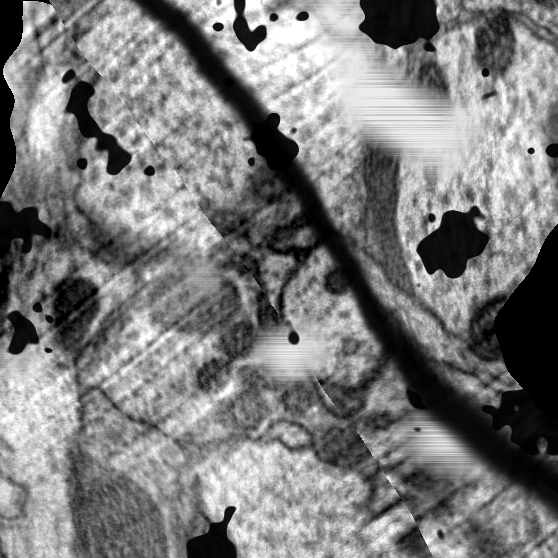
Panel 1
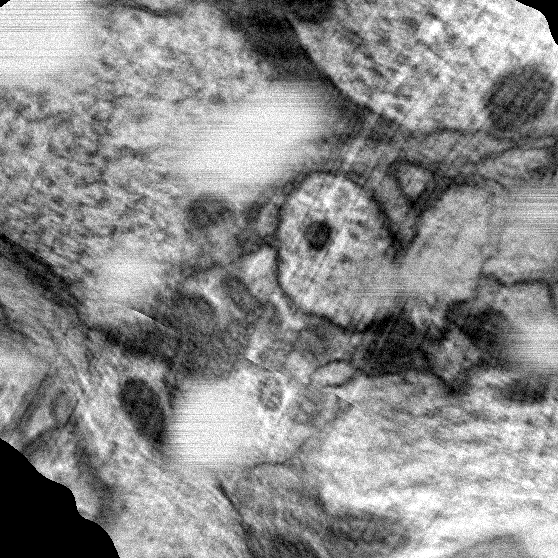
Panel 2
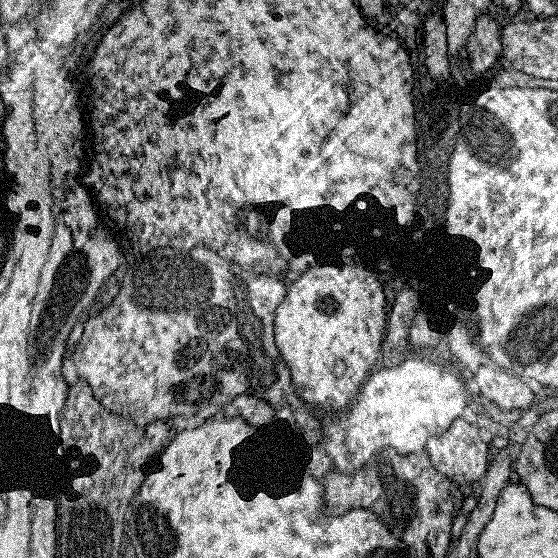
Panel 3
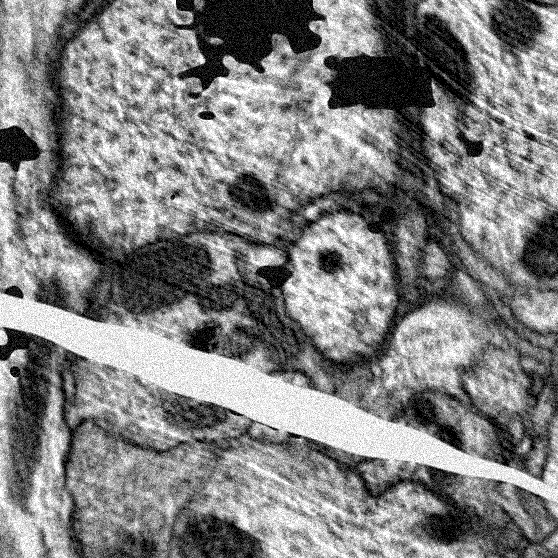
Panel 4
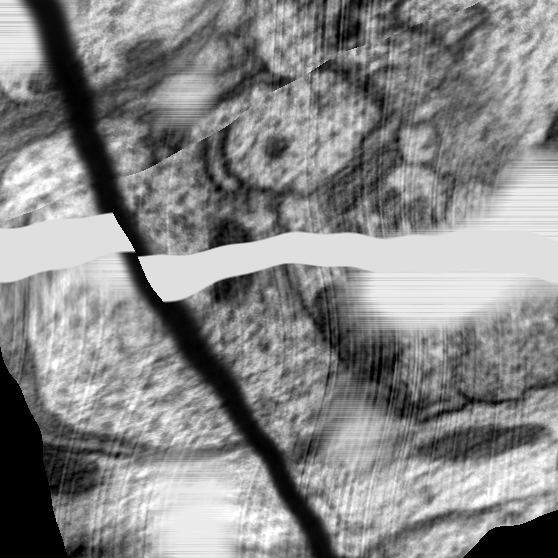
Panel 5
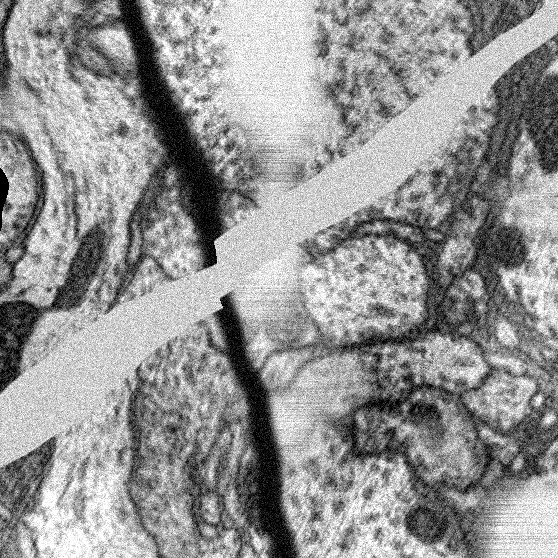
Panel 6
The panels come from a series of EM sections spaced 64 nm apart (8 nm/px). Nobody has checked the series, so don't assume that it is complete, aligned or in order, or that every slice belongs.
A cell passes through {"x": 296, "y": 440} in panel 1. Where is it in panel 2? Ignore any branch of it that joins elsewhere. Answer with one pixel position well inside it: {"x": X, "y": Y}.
{"x": 339, "y": 373}

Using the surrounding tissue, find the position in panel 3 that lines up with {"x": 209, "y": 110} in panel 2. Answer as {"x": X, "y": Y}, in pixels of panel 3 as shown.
{"x": 328, "y": 139}

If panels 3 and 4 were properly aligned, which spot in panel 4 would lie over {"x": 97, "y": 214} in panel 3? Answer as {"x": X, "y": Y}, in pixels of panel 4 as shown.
{"x": 66, "y": 232}

